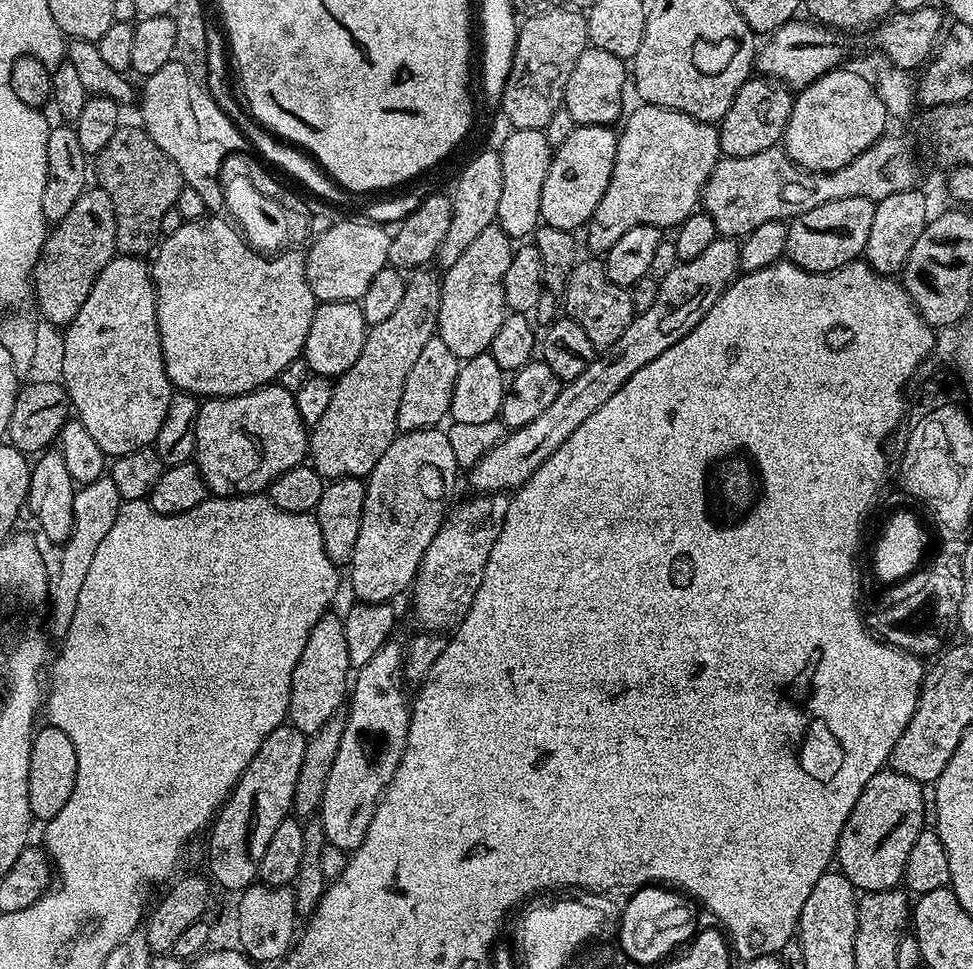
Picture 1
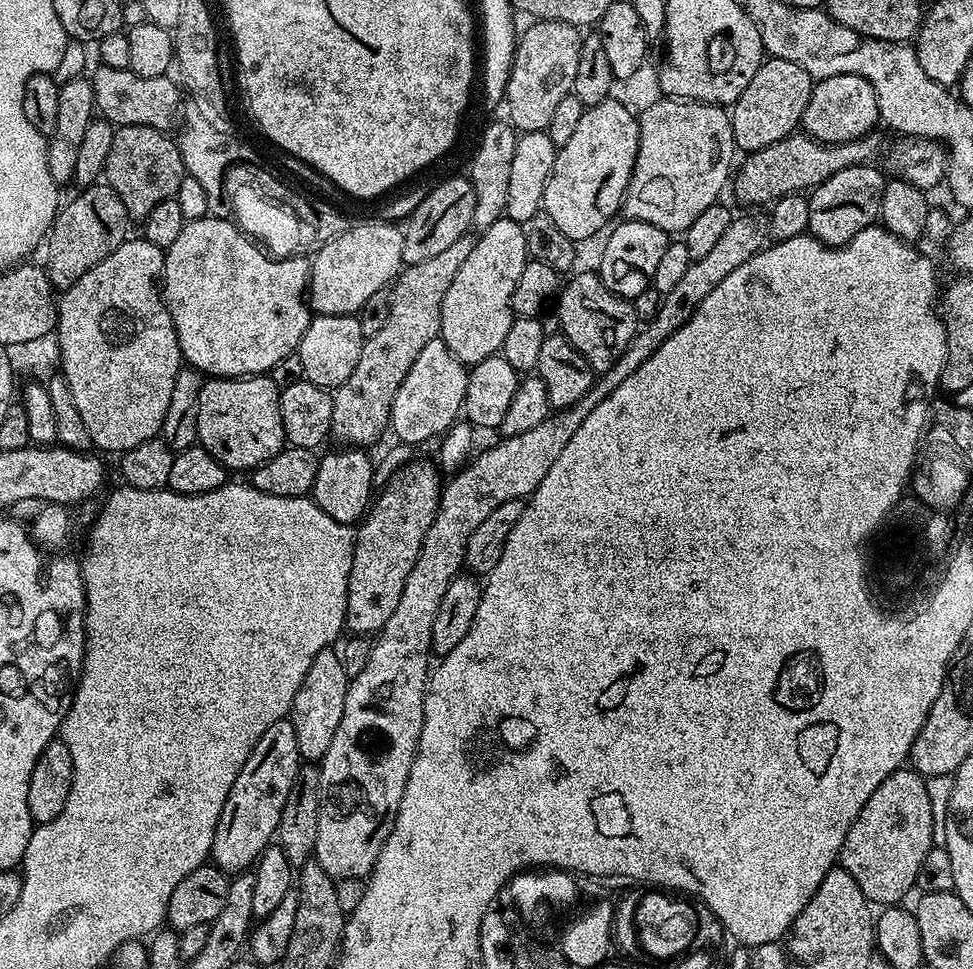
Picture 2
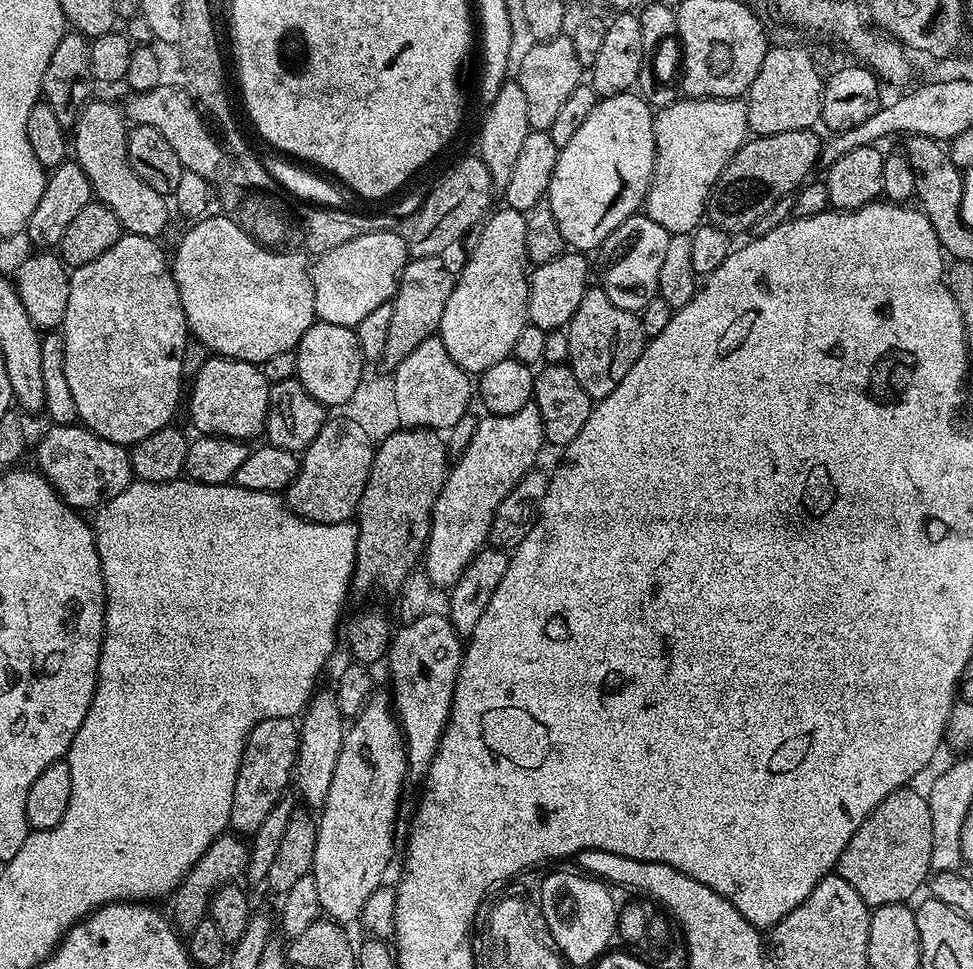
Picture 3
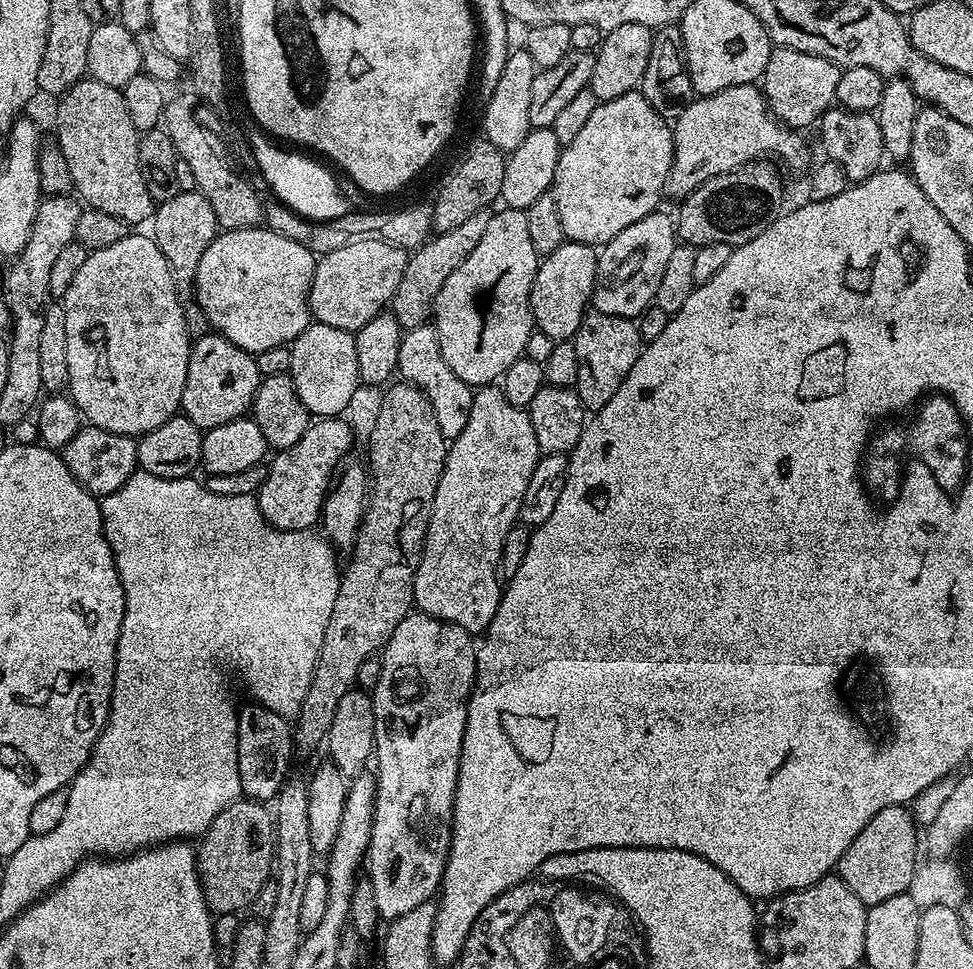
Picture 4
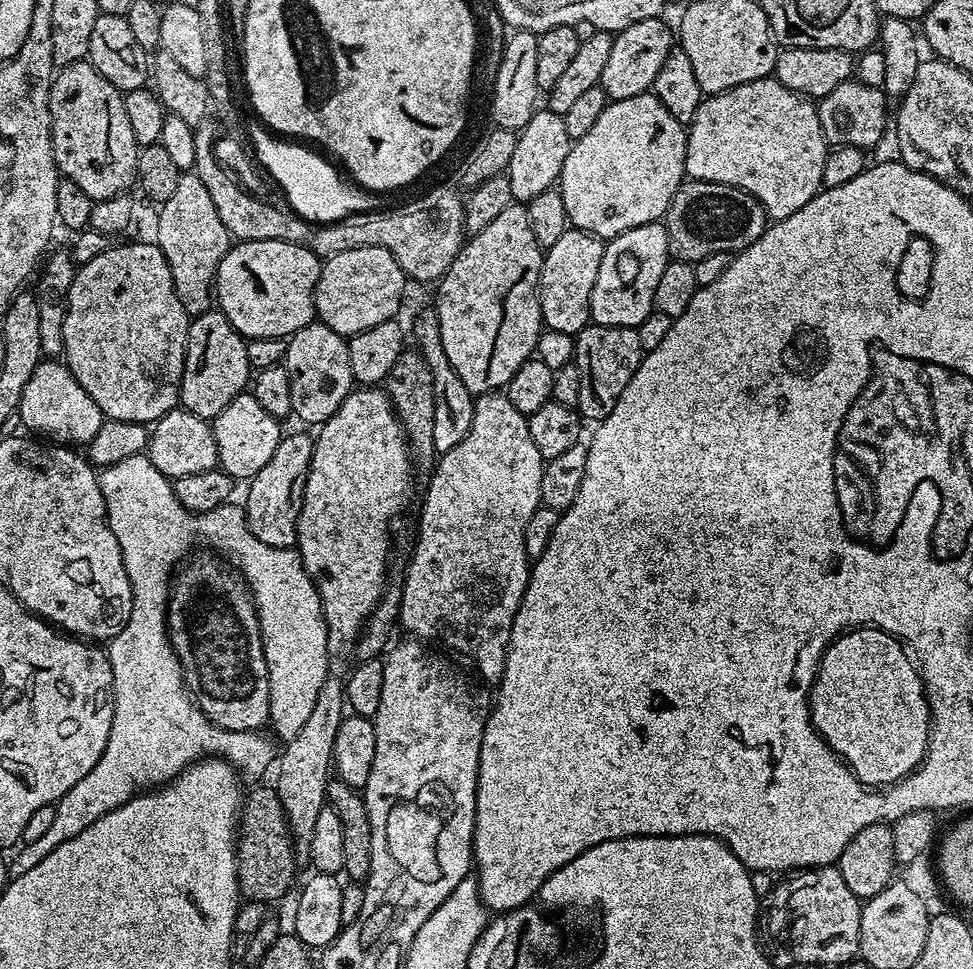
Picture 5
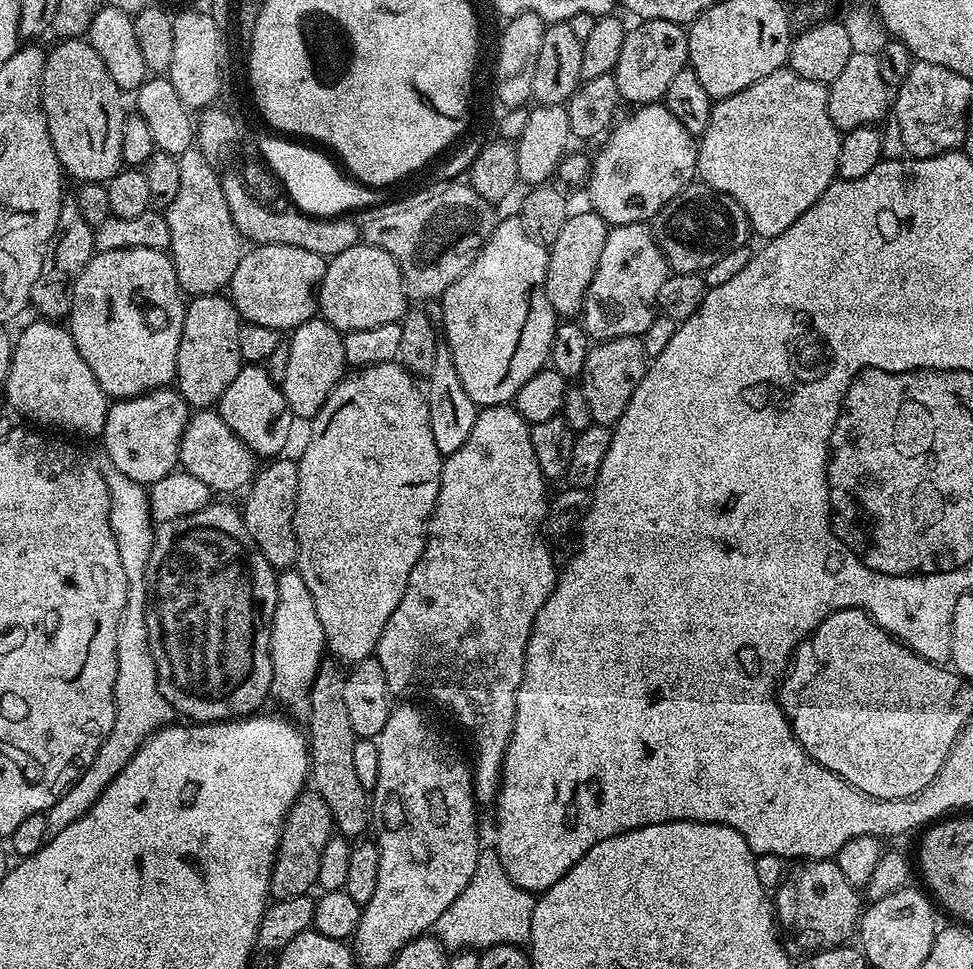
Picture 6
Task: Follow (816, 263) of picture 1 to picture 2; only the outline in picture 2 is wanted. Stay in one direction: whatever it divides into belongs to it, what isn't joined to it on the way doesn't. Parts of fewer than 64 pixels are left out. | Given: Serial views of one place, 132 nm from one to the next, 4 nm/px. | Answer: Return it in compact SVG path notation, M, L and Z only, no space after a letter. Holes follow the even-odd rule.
M867 163L838 170L838 174L826 178L826 182L811 189L808 196L810 206L808 232L811 235L821 240L823 244L833 246L848 244L850 238L854 238L854 234L873 227L881 219L880 207L883 202L886 176L879 167L878 169L872 167L876 166Z

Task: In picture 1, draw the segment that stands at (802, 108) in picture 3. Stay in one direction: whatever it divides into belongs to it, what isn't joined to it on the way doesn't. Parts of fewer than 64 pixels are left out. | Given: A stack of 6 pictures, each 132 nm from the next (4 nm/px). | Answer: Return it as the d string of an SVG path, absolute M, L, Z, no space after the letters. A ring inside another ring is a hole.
M749 78L738 90L730 110L718 122L720 150L724 156L750 158L762 150L777 147L783 141L784 131L790 122L793 93L785 85L767 78Z

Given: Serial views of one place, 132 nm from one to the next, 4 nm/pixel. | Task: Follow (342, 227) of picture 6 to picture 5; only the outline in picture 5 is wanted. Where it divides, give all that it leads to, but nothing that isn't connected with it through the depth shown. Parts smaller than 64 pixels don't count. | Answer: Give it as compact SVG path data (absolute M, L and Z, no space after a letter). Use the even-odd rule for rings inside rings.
M196 132L196 166L194 174L206 186L210 198L214 202L214 207L218 210L218 218L222 218L222 226L226 226L229 237L233 241L239 242L249 240L250 242L290 242L291 244L304 244L310 235L309 221L289 210L287 207L275 208L272 204L267 204L267 199L253 196L245 191L240 181L220 164L215 157L213 148L214 136L208 132Z

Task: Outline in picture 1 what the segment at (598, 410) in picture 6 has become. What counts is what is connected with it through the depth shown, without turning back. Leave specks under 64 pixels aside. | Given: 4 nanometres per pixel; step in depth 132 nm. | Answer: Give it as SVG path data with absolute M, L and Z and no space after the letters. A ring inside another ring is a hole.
M584 258L576 263L562 293L562 308L567 319L578 322L578 326L586 330L586 335L597 350L614 346L614 342L622 338L622 330L630 326L634 315L631 291L625 285L615 284L599 259Z

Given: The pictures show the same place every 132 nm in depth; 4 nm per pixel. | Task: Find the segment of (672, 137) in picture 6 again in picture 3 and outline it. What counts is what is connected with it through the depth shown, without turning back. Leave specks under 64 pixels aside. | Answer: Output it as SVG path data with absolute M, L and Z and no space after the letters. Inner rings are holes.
M632 90L597 99L586 123L570 137L566 146L559 149L546 199L565 245L569 249L592 254L604 245L614 230L618 230L618 226L622 226L622 222L626 222L626 218L637 215L644 207L656 165L654 109L643 96Z

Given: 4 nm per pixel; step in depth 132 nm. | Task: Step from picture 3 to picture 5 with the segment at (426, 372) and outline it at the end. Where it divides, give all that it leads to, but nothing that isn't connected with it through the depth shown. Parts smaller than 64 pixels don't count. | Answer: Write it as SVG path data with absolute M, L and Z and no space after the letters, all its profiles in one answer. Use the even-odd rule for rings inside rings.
M428 306L413 318L410 336L411 339L412 336L416 339L414 341L416 351L421 352L426 358L426 366L430 366L430 374L434 382L434 446L437 453L443 454L454 450L454 446L458 446L458 442L462 442L462 438L466 438L466 434L470 430L470 422L474 418L474 394L470 390L466 390L462 378L458 378L458 374L454 374L454 370L450 366L450 358L446 358L446 350L442 350L442 326L438 326L438 314L435 307Z

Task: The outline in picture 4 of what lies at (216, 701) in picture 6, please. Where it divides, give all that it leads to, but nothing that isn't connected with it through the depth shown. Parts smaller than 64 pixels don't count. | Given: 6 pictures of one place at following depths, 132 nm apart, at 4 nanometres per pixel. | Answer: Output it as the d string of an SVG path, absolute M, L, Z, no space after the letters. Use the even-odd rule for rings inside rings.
M248 702L245 708L241 707L236 721L240 791L249 800L275 801L289 779L288 767L294 761L293 725L285 717L274 714L274 710L255 702Z

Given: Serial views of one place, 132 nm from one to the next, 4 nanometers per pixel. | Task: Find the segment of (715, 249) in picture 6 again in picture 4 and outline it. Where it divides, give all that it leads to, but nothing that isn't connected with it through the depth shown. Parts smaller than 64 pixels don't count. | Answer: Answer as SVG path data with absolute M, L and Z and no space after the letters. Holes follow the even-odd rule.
M761 158L743 164L732 172L711 176L702 186L683 197L680 217L674 223L679 239L693 248L701 248L710 242L726 242L730 245L745 244L750 238L758 238L766 226L781 215L780 203L784 200L784 184L774 165Z

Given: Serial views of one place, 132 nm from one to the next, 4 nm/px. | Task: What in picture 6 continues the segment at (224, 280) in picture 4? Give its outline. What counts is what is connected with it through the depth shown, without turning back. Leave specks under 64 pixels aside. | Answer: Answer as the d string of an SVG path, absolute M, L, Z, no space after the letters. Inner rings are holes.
M262 244L249 249L241 255L230 285L230 299L241 321L293 330L315 317L325 257L310 254L310 250L298 250L294 246Z

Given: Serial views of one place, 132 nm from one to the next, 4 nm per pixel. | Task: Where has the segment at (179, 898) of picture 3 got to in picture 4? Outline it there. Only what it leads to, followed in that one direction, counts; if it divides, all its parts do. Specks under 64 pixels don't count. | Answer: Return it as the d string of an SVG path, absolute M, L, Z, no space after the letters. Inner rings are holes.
M235 800L233 804L226 806L226 810L222 810L222 814L218 814L218 818L214 818L214 822L210 822L208 829L199 837L196 868L200 872L200 885L209 912L243 913L250 908L259 891L270 881L274 872L274 816L269 809L267 812L264 808L267 807L258 800Z

